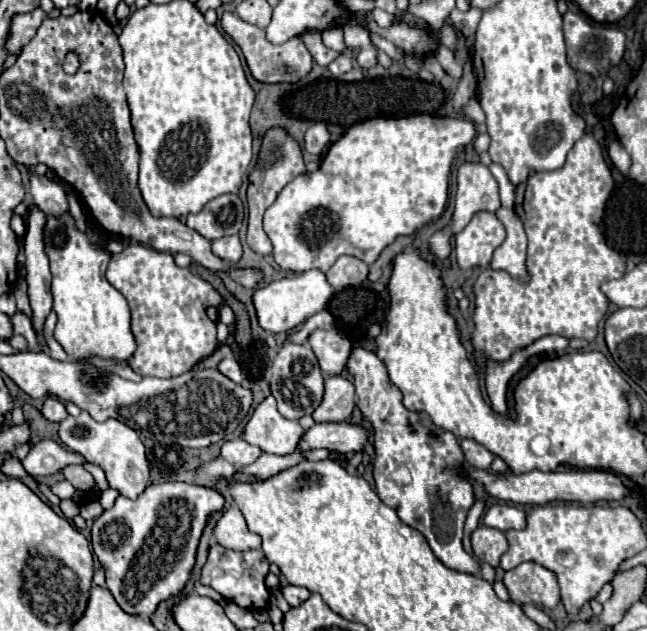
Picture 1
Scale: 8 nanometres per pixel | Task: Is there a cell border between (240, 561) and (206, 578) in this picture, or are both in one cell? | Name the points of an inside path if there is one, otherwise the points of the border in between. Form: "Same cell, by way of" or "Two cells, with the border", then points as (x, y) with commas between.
Same cell, by way of (219, 565)

